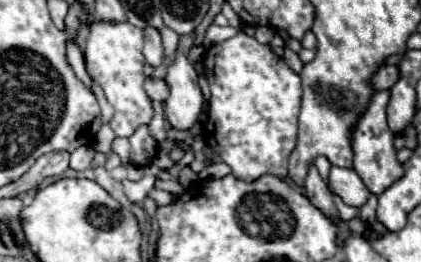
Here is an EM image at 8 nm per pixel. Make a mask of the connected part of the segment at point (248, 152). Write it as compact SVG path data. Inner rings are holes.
M246 33L212 45L202 61L210 81L210 131L204 139L212 149L212 161L230 165L232 175L248 183L262 175L284 179L288 175L288 157L296 147L302 101L300 75L270 45L258 43Z

